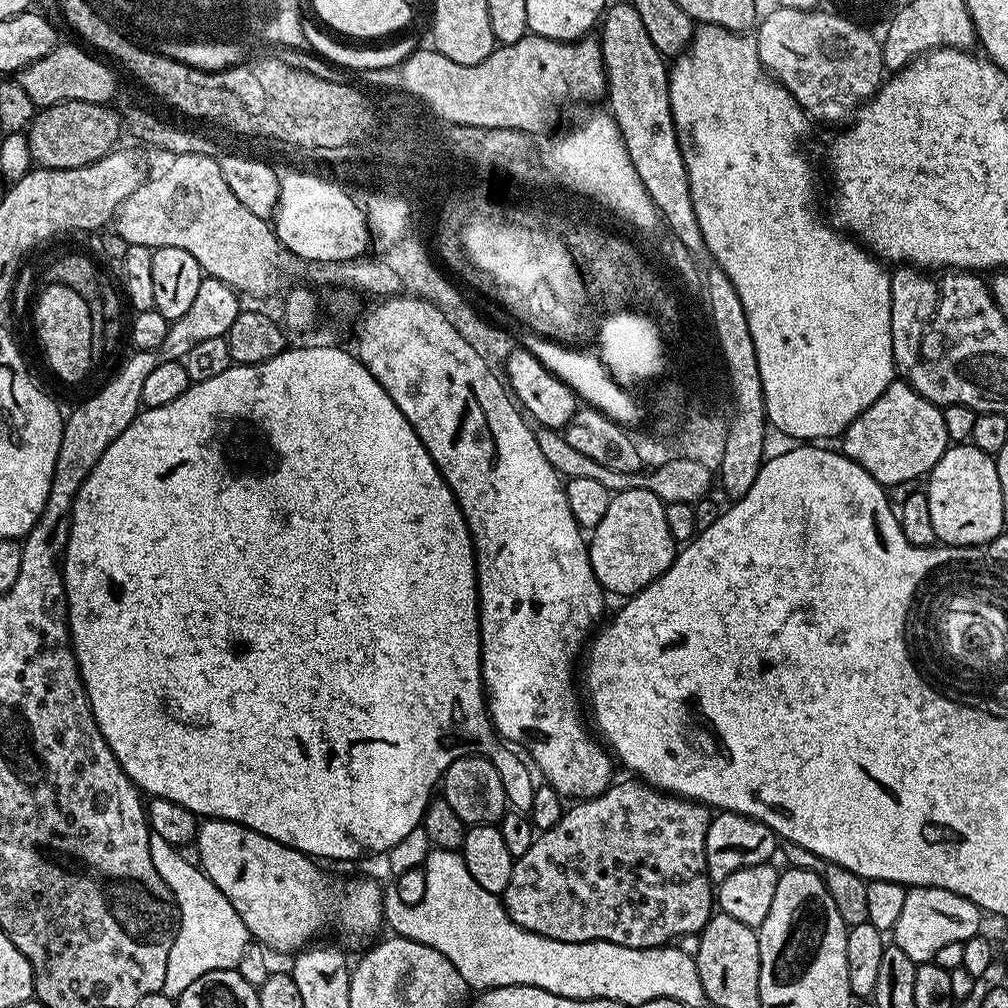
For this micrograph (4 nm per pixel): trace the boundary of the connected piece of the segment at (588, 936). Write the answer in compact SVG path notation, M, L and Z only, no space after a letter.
M627 778L619 784L619 782L613 783L607 790L600 793L598 796L590 796L581 799L572 809L570 807L564 810L561 814L561 818L557 824L550 826L549 829L541 831L533 840L530 850L526 851L526 854L515 857L512 861L512 873L510 874L510 882L506 886L506 890L502 894L504 901L504 908L508 912L509 918L515 922L518 926L522 926L526 930L530 930L534 934L538 934L542 938L554 938L558 942L574 942L575 944L581 944L582 942L594 942L595 940L601 940L602 942L611 942L611 944L617 944L618 946L630 946L631 948L663 948L671 945L673 942L679 941L683 936L695 937L699 932L704 929L706 922L714 915L714 881L708 877L708 867L706 866L706 830L712 825L713 813L710 811L707 804L700 804L697 800L686 800L683 796L673 796L670 792L661 792L658 788L652 788L648 784L644 783L639 778Z

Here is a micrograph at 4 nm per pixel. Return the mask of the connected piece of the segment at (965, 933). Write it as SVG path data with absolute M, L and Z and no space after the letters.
M909 887L902 915L892 927L890 940L917 965L924 964L935 961L942 946L950 942L963 944L964 941L977 936L981 931L980 916L982 917L982 909L970 902L970 898L962 898L950 890L941 888Z

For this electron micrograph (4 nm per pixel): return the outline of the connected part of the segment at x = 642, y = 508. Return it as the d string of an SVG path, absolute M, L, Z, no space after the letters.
M628 489L613 495L602 522L598 522L598 526L591 529L588 540L588 557L605 593L617 592L620 598L633 596L635 592L641 592L646 586L650 586L650 582L654 582L675 562L678 544L672 539L670 528L666 524L665 505L648 489Z

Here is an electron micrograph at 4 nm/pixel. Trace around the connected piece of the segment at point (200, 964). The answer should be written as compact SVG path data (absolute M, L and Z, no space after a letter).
M150 835L150 858L154 861L154 870L158 870L162 882L170 886L180 911L180 929L174 938L174 946L170 946L170 962L166 962L166 982L162 989L173 998L180 996L186 986L198 982L202 974L236 968L250 943L248 928L242 918L238 918L238 910L234 910L226 894L210 882L204 869L193 861L192 865L184 854L181 849L166 842L166 838Z

